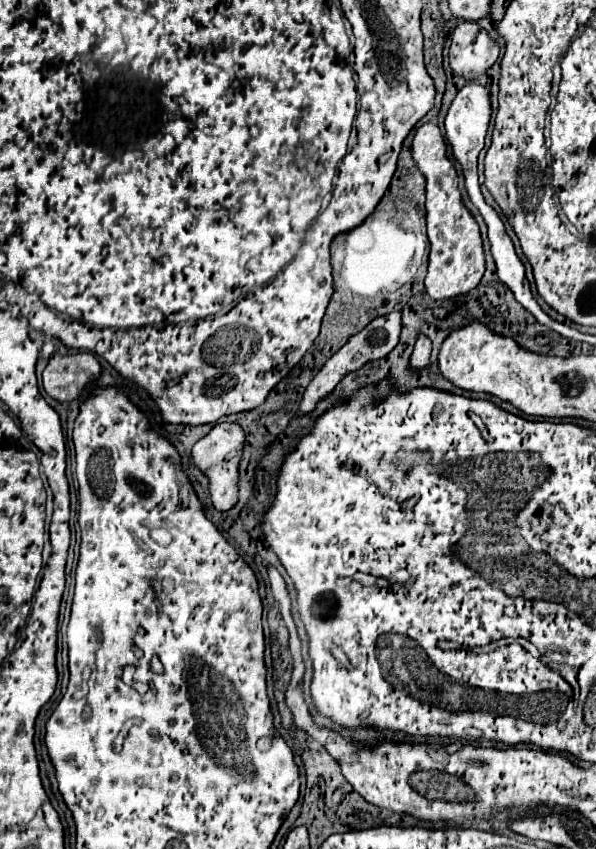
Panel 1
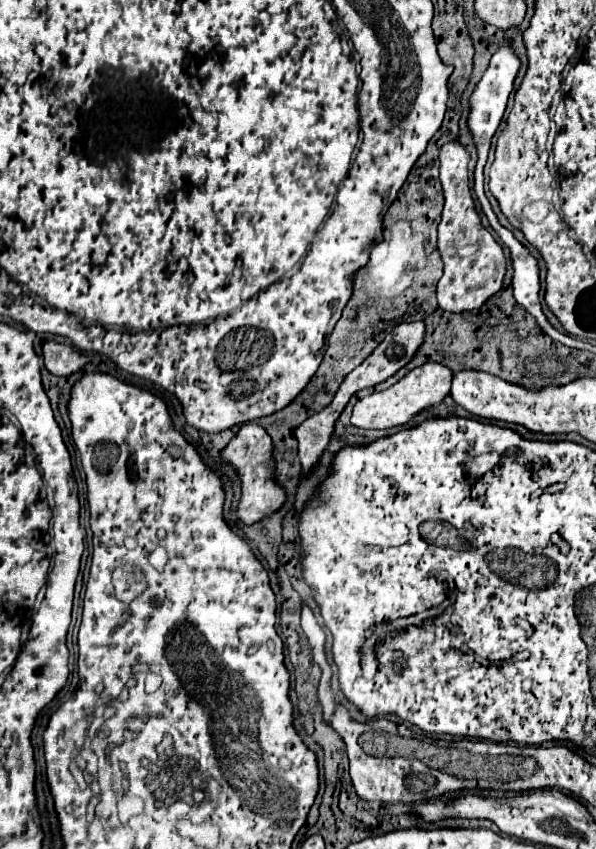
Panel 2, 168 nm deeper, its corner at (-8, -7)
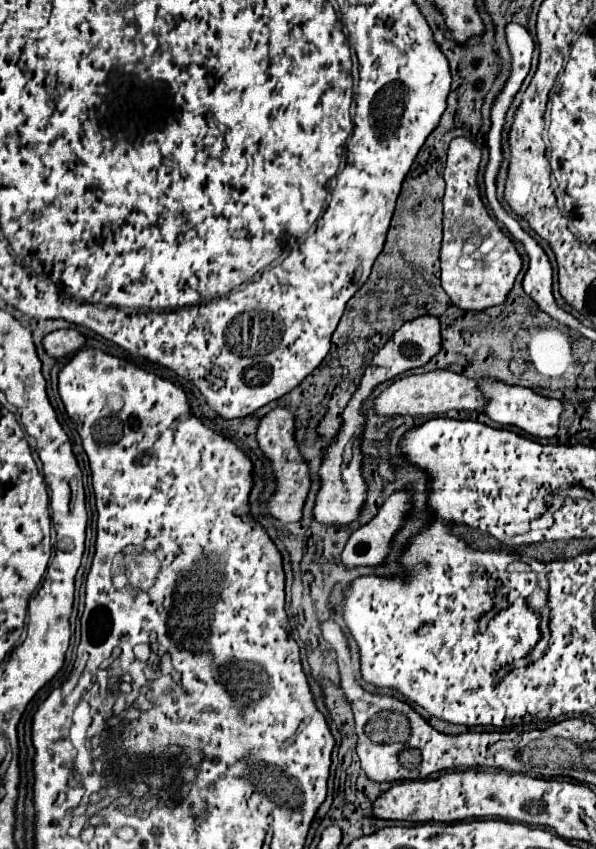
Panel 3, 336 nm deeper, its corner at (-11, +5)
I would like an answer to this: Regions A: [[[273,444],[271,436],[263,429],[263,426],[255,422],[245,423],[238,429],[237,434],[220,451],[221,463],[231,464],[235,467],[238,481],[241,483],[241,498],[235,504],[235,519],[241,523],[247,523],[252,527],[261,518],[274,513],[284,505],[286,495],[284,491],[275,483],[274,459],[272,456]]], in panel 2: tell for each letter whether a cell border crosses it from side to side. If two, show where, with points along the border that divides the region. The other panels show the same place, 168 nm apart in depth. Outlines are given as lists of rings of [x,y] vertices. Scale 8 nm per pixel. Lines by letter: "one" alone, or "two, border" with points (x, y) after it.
A: one

